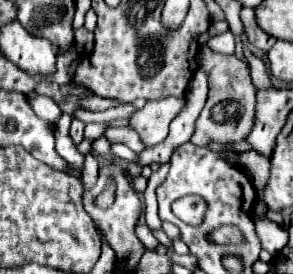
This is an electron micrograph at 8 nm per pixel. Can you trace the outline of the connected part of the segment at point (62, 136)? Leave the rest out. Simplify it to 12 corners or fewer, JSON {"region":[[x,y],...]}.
{"region":[[70,116],[56,122],[56,148],[82,170],[84,154],[72,142]]}

